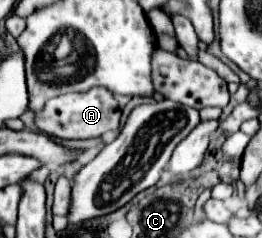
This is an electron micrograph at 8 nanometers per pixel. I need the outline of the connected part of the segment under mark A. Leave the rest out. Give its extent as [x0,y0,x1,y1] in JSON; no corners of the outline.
[36,87,122,139]

